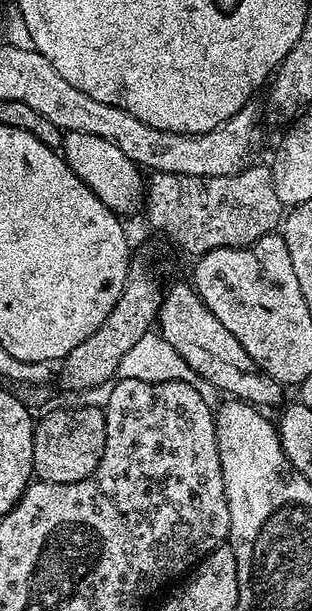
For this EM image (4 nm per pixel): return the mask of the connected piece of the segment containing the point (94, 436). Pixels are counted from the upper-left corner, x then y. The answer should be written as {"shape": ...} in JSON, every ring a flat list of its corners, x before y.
{"shape":[[68,408,54,409,43,413,44,416,35,421,32,430,32,470,36,480,44,480,48,484,69,484,70,482,82,482,94,470,100,461,100,455,104,452,104,439,106,438,106,422,104,410,101,408]]}

